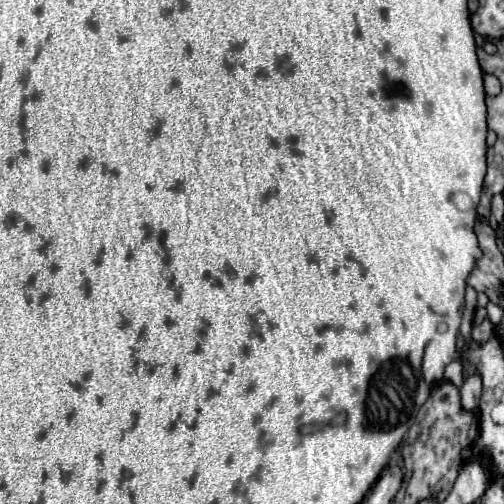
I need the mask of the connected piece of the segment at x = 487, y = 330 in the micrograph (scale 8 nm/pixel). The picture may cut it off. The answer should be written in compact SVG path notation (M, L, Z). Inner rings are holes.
M486 318L480 326L474 326L472 338L474 338L476 342L486 342L486 340L492 336L492 332L494 332L494 326L492 326L492 322Z

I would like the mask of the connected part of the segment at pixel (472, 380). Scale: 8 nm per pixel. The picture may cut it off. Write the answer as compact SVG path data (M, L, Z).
M474 374L470 376L462 388L460 388L460 398L462 398L462 406L468 412L474 412L478 408L478 400L480 400L480 392L482 392L482 382L480 378Z

